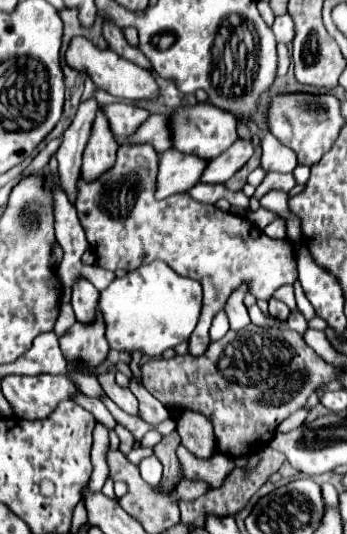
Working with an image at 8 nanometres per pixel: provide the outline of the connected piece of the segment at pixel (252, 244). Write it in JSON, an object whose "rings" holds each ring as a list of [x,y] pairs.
{"rings":[[[121,146],[117,150],[117,162],[105,178],[97,182],[85,184],[79,182],[79,198],[77,198],[77,214],[81,226],[87,232],[87,242],[91,250],[97,254],[97,266],[105,270],[137,270],[139,266],[163,260],[171,270],[179,276],[187,276],[197,280],[203,286],[203,312],[199,318],[199,326],[191,334],[189,352],[193,356],[201,356],[209,346],[209,326],[213,316],[225,306],[227,298],[237,290],[243,282],[249,282],[249,292],[261,300],[269,300],[273,292],[285,284],[297,282],[297,248],[289,238],[273,240],[263,234],[251,220],[243,216],[235,216],[231,212],[223,212],[217,206],[193,202],[189,194],[175,194],[173,198],[155,200],[153,196],[153,178],[157,176],[157,158],[159,154],[153,146]]]}

